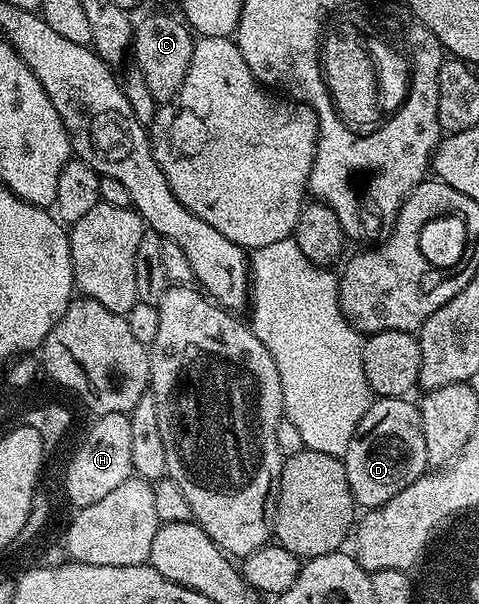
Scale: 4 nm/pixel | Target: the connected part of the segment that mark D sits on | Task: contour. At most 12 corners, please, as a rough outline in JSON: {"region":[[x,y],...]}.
{"region":[[376,397],[342,458],[357,506],[429,472],[415,400]]}

